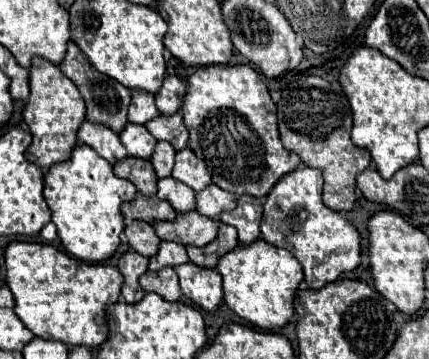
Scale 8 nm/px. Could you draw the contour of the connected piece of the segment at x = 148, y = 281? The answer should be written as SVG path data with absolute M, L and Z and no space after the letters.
M162 269L162 273L148 271L140 277L140 285L148 293L158 293L166 301L180 301L180 285L178 285L178 275L174 269Z

